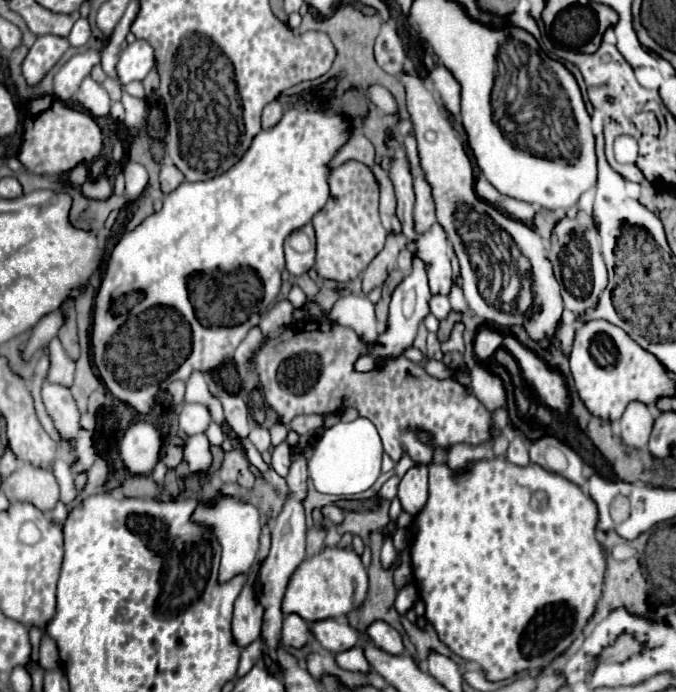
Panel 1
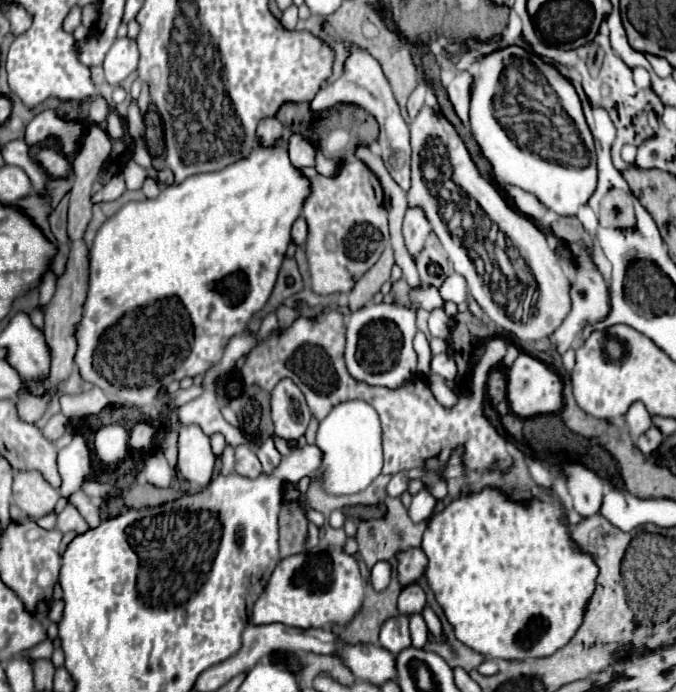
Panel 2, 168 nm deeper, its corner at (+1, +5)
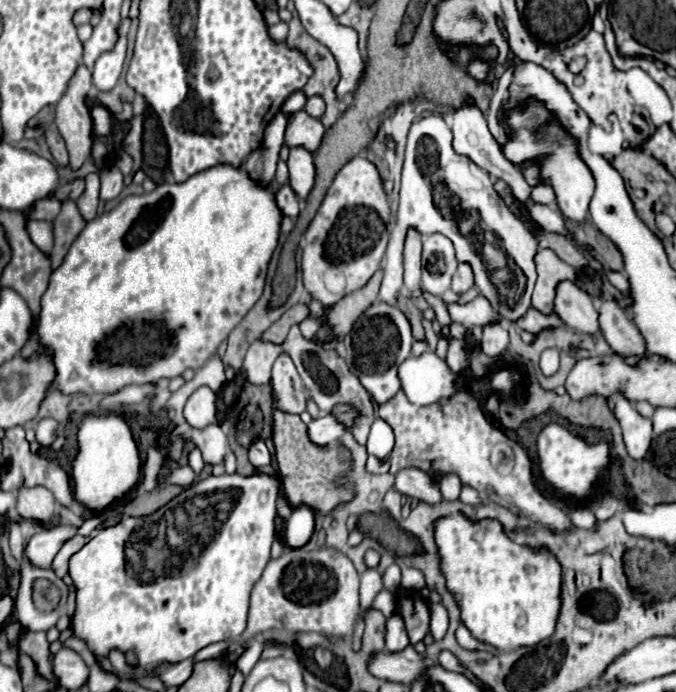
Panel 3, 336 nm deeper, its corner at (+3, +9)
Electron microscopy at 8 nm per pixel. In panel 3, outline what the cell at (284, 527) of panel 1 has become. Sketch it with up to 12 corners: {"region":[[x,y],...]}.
{"region":[[288,355],[272,367],[274,407],[284,413],[306,409],[302,379]]}

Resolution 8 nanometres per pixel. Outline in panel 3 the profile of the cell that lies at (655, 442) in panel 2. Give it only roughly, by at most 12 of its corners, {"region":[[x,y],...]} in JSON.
{"region":[[614,395],[614,415],[632,459],[644,459],[652,421],[630,399]]}

